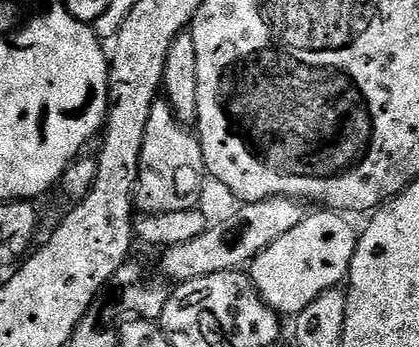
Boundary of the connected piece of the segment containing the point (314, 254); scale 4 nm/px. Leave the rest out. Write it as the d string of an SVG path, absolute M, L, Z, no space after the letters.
M317 211L310 212L292 231L287 231L287 235L282 235L280 239L275 239L271 247L264 249L248 266L247 272L253 279L253 286L261 297L279 315L296 315L307 307L307 303L315 303L319 295L328 289L336 289L348 278L351 259L357 250L358 230L353 230L353 225L348 216L337 211Z

